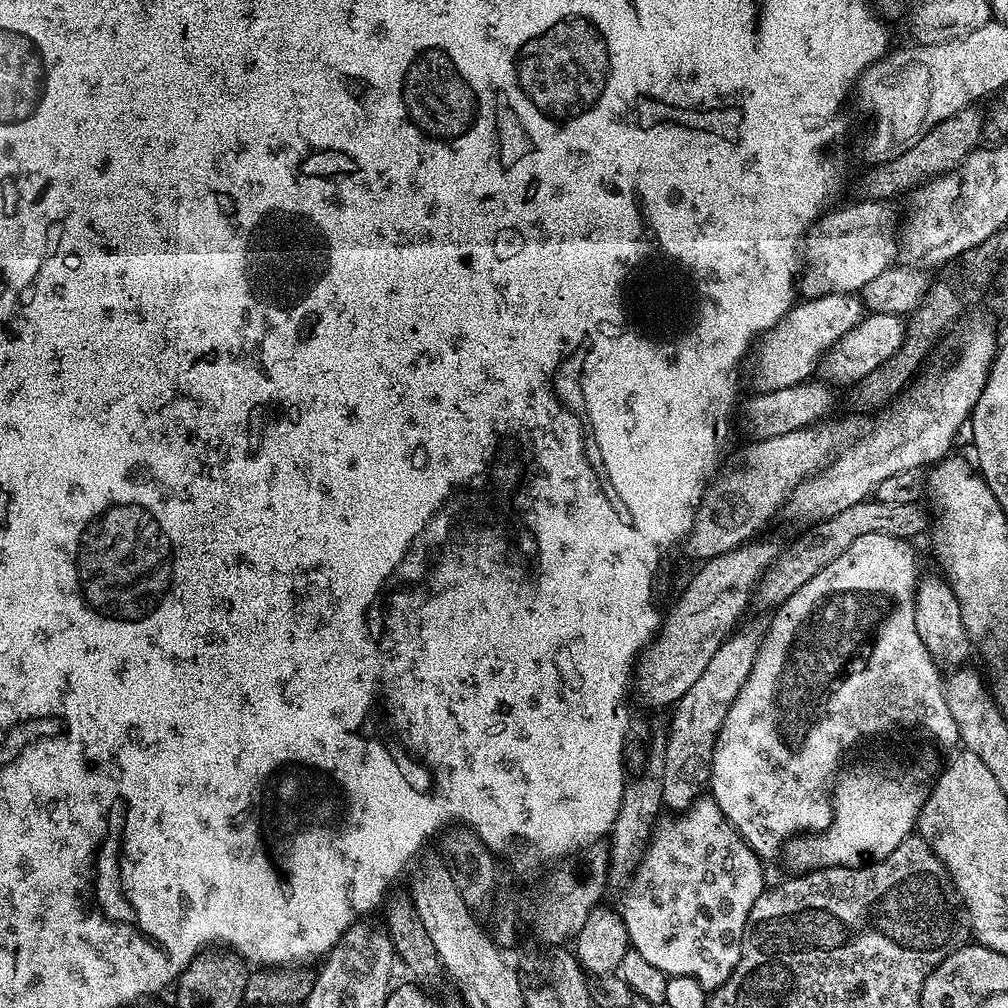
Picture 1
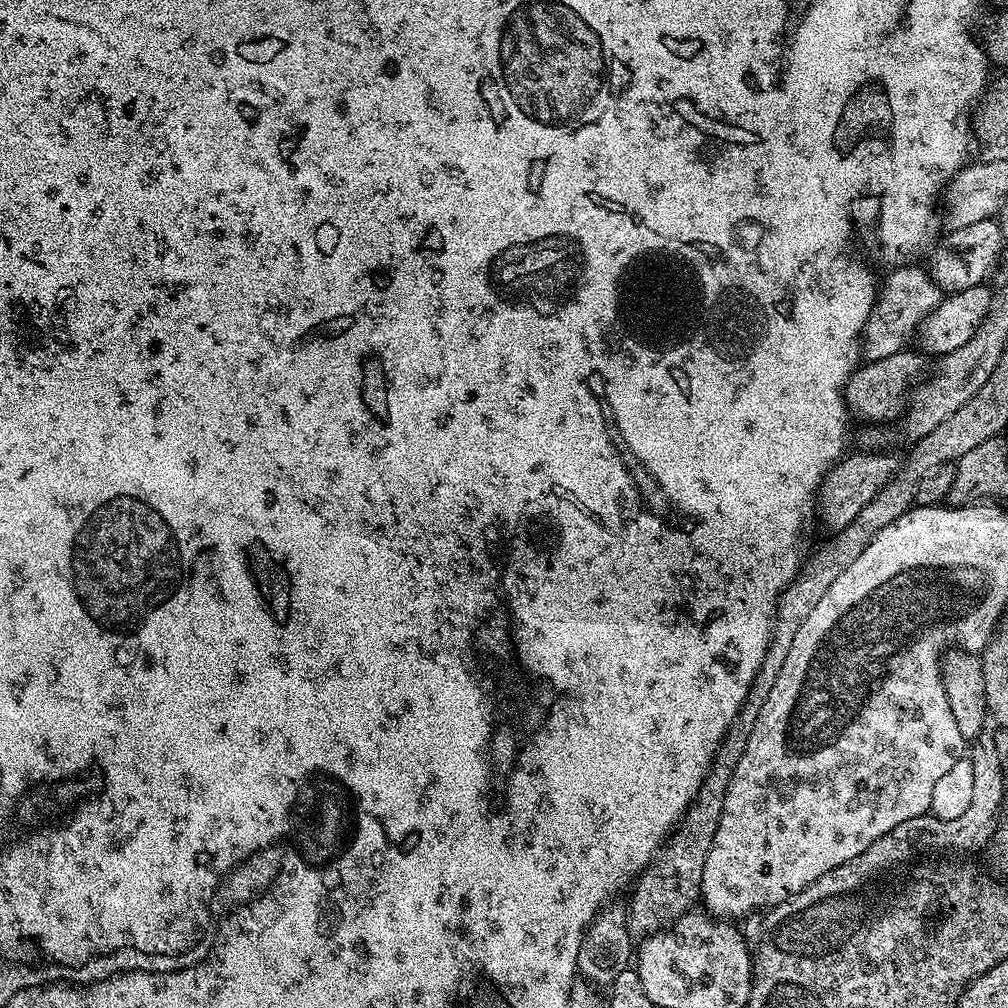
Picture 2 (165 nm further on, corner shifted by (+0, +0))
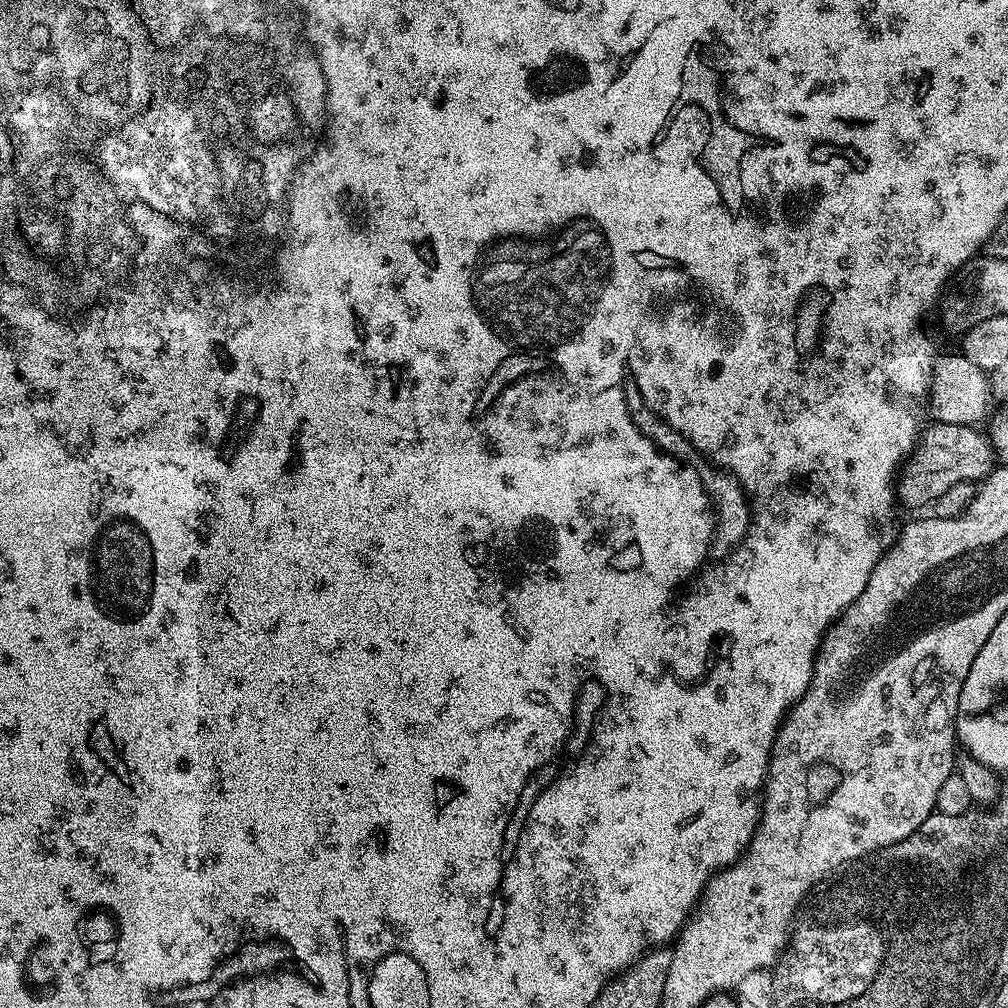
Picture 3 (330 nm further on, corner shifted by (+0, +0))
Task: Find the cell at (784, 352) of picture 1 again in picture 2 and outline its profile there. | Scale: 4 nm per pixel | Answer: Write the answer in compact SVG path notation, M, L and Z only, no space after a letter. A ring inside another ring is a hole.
M896 266L883 277L876 293L876 304L872 307L862 337L862 352L868 360L886 358L909 347L908 339L919 333L924 320L937 308L942 299L940 287L932 281L923 267Z

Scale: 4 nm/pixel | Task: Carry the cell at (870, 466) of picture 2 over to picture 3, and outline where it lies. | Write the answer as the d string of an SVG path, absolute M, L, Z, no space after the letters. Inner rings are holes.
M939 422L933 425L933 428L923 429L922 443L907 457L898 480L901 503L909 504L912 508L920 508L923 504L936 504L958 483L987 481L998 464L998 453L992 447L991 439L985 433L983 436L979 427L970 424L954 426Z

